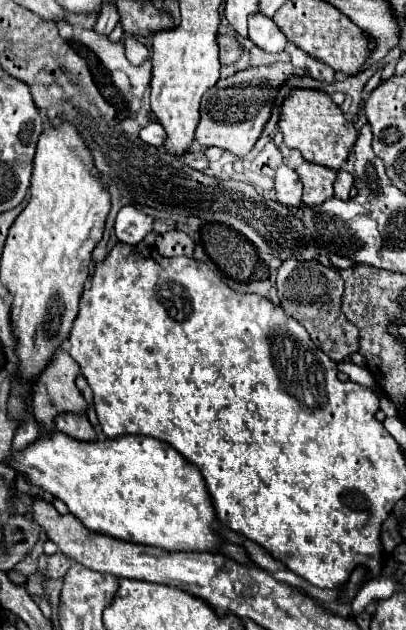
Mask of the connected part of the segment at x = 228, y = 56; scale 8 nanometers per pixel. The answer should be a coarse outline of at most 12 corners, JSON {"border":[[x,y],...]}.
{"border":[[217,35],[221,65],[243,55],[235,35]]}

